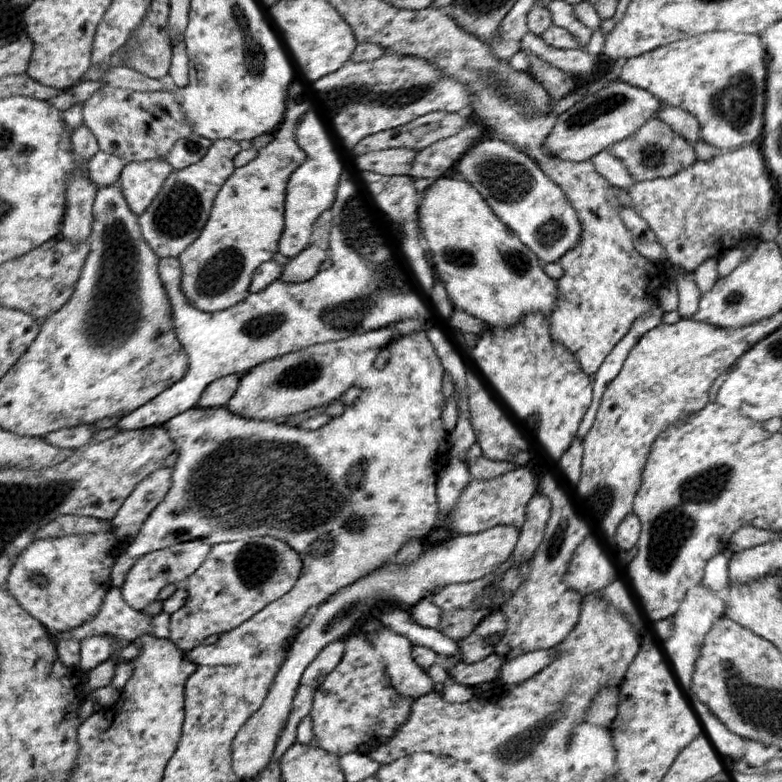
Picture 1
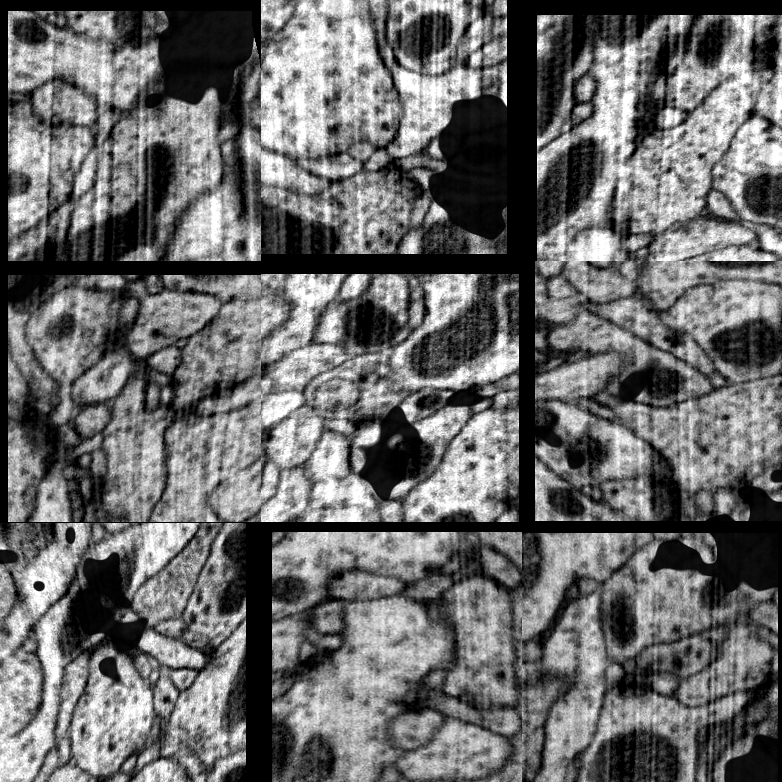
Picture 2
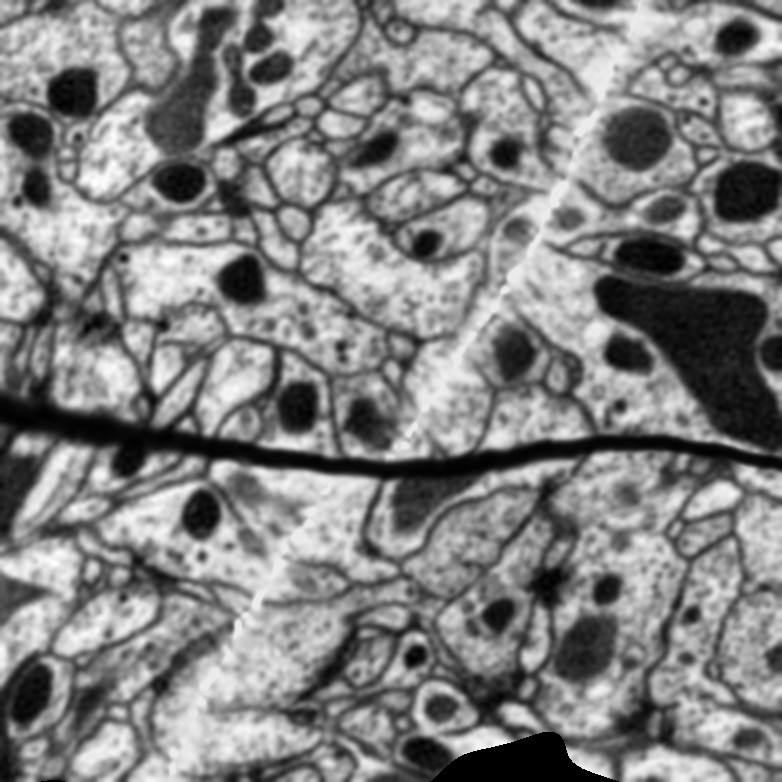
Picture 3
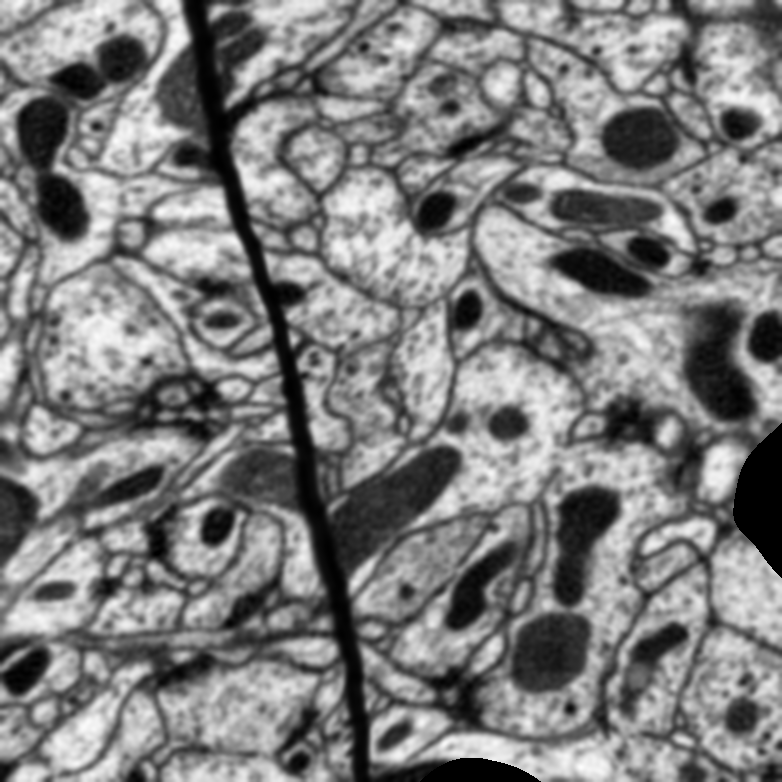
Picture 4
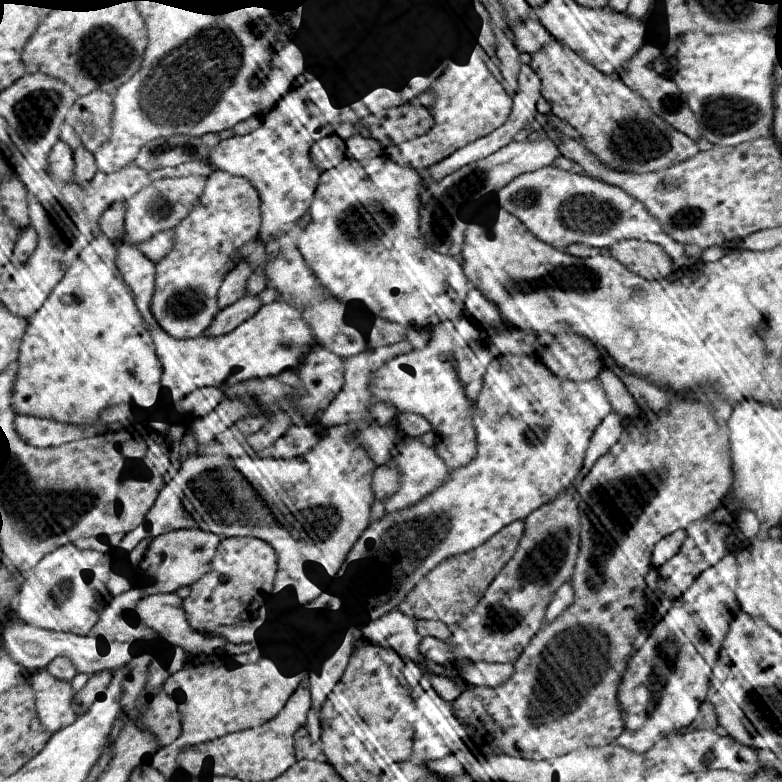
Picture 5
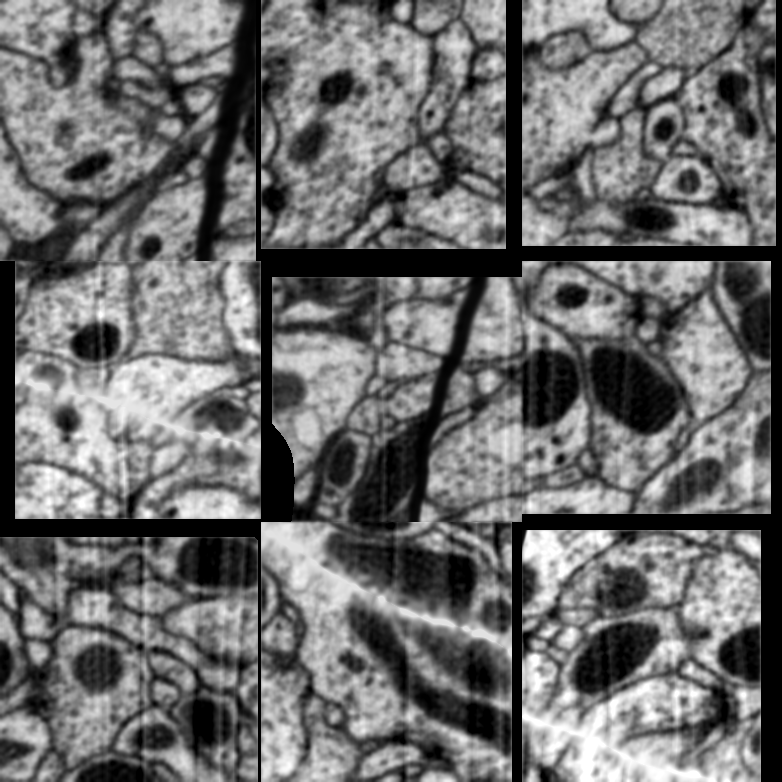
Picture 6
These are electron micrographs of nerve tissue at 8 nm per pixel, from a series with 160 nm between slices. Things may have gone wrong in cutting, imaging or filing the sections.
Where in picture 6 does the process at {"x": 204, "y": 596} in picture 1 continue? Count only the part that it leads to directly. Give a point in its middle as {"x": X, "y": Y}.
{"x": 398, "y": 460}

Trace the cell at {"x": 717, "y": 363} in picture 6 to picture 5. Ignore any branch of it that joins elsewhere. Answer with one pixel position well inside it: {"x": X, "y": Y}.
{"x": 425, "y": 382}

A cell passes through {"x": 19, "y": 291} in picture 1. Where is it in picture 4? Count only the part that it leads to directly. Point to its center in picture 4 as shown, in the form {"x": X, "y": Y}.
{"x": 77, "y": 208}

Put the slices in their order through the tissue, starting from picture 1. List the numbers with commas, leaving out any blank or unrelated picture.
1, 2, 5, 4, 3, 6

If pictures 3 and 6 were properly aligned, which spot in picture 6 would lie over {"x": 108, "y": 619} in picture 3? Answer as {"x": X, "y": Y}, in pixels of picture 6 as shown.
{"x": 410, "y": 396}

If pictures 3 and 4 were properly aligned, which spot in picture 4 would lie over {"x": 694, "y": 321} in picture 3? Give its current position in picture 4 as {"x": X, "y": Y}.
{"x": 691, "y": 315}

